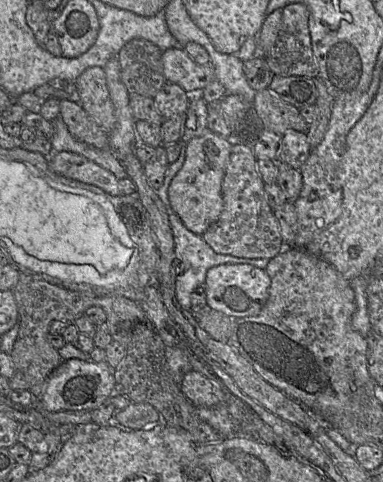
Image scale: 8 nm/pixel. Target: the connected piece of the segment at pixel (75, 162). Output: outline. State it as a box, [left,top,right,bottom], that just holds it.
[48,153,122,196]

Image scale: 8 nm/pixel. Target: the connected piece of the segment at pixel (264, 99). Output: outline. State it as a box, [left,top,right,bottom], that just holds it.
[253,89,309,136]

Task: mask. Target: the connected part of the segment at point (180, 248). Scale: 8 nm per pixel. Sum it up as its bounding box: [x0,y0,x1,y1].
[156,145,270,310]

